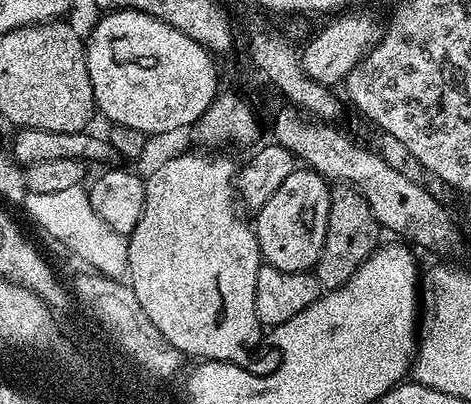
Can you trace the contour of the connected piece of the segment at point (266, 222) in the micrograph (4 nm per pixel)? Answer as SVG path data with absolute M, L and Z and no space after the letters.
M296 167L284 183L272 194L268 203L257 206L258 218L252 228L258 240L262 260L280 271L313 270L324 247L324 235L328 227L328 203L331 186L325 177L309 167Z

